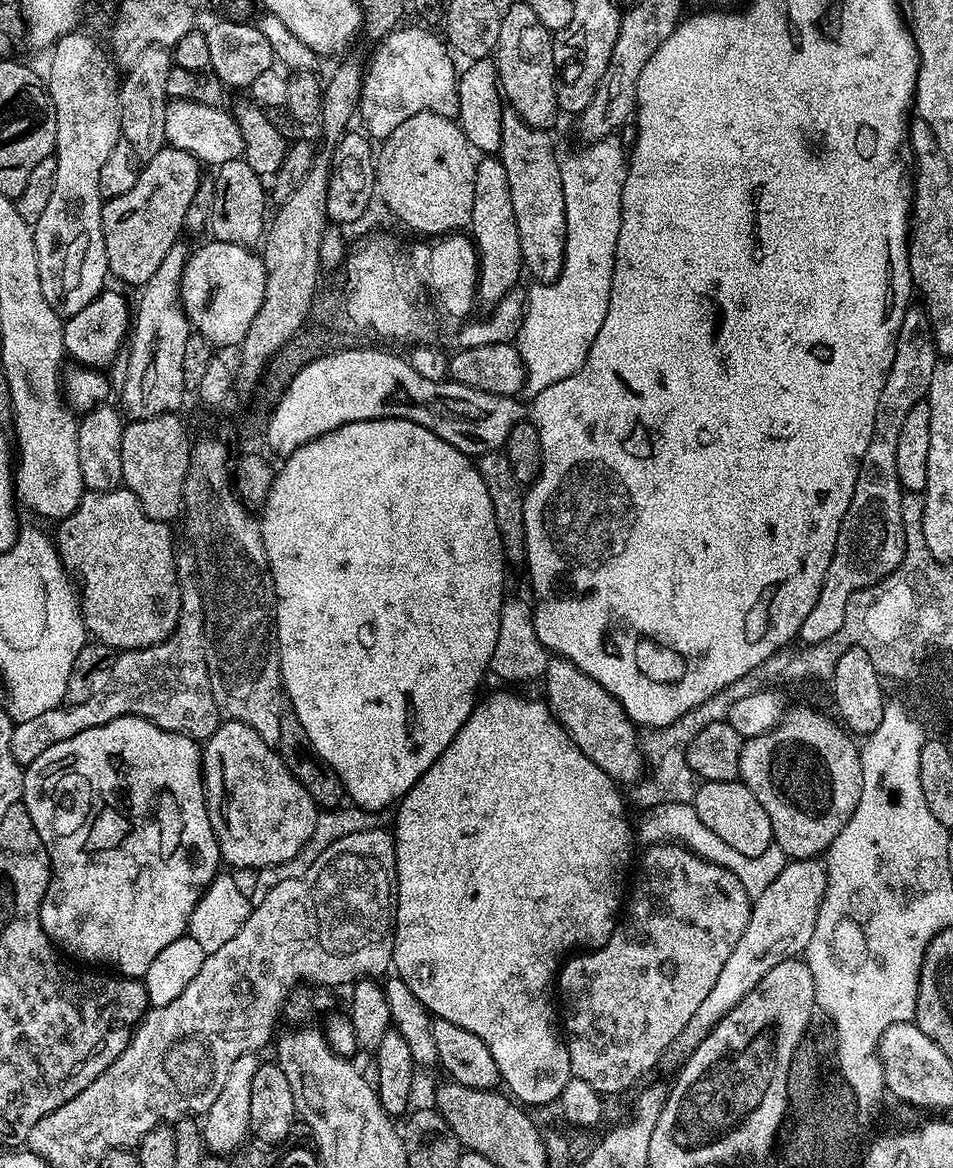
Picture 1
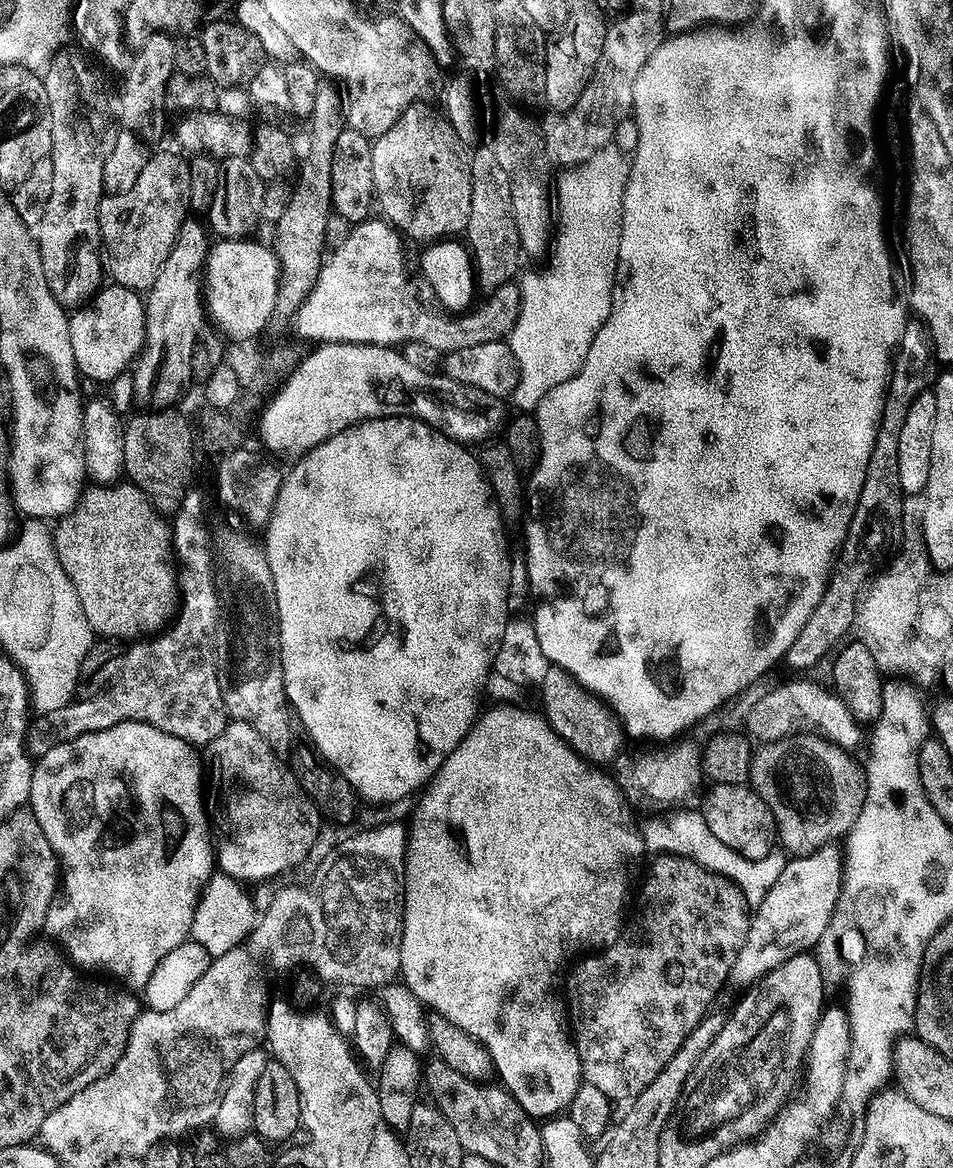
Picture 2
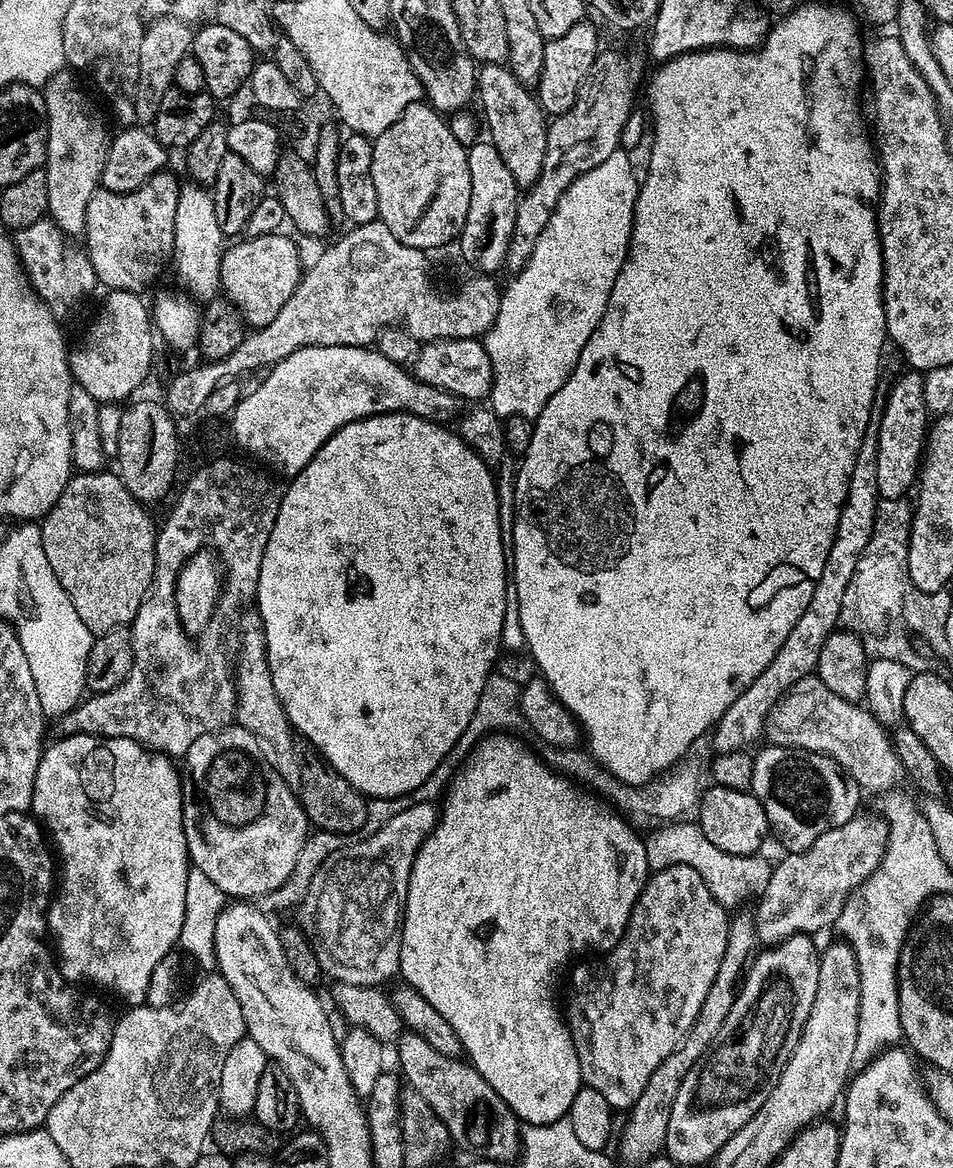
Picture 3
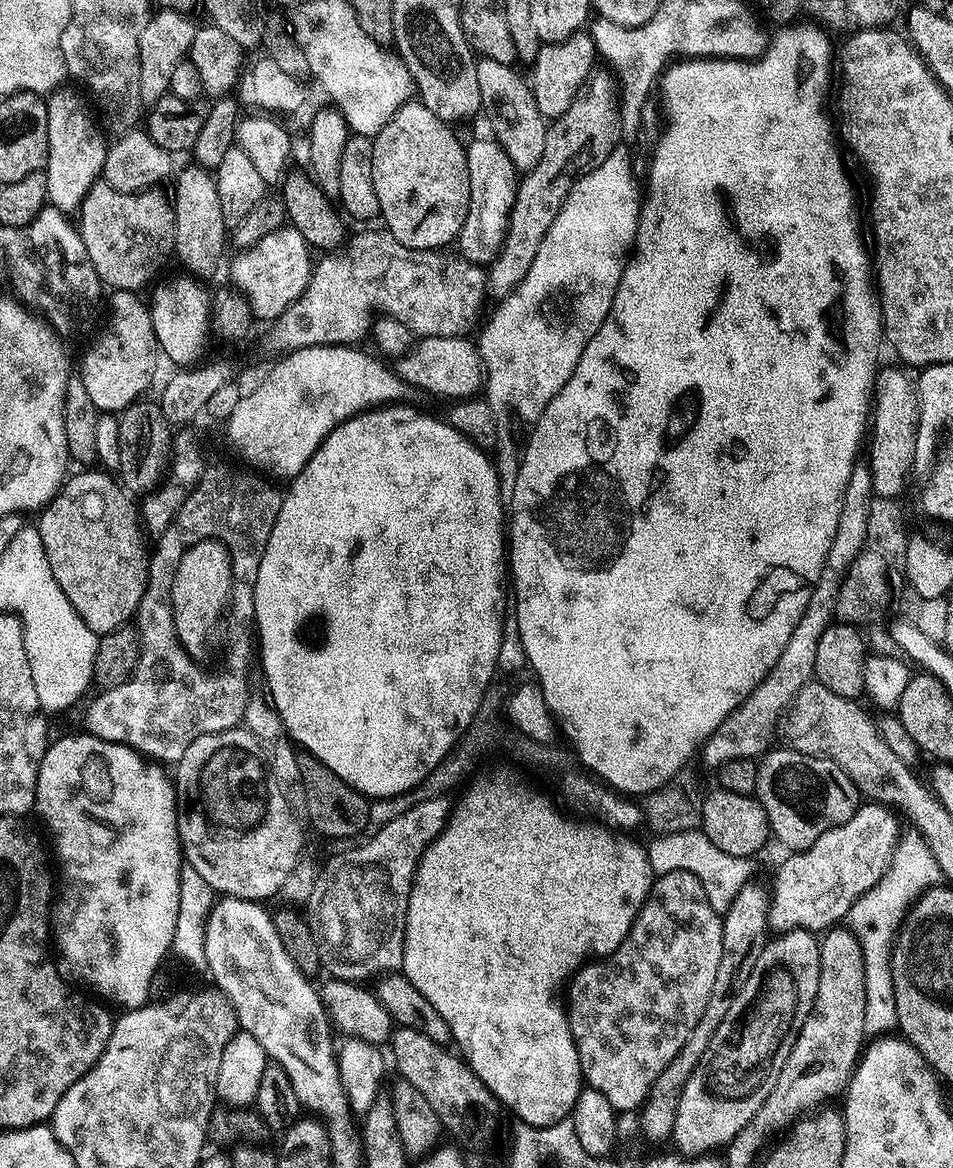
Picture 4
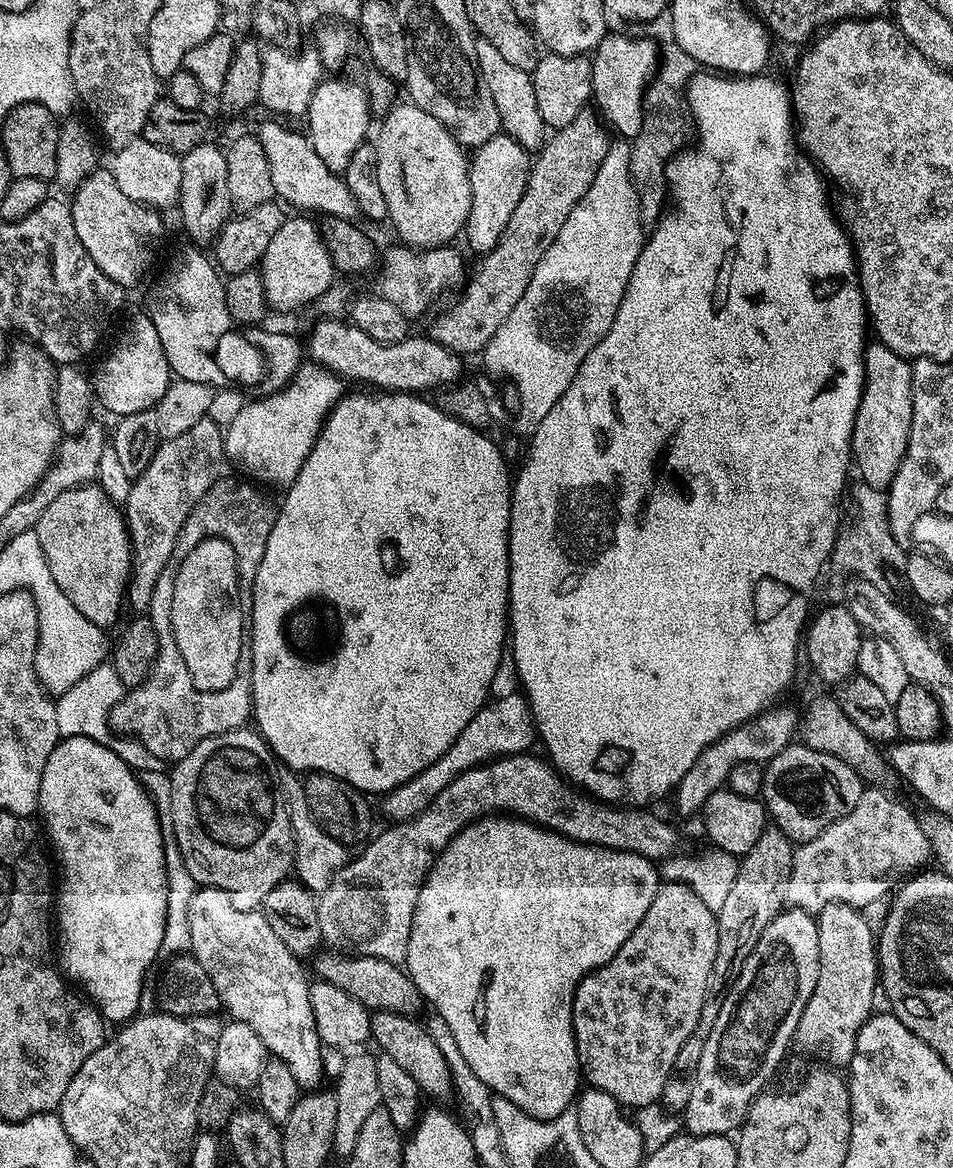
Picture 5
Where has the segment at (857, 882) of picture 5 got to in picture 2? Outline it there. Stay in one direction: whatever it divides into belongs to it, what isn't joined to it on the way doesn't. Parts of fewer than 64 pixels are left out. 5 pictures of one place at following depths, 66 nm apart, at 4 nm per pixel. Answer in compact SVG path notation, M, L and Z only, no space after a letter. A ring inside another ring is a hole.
M835 843L822 846L809 856L797 856L784 865L778 882L770 886L770 894L755 909L747 930L747 938L740 947L737 967L759 978L789 957L808 950L811 944L822 941L828 934L828 923L838 902L840 883L846 871L845 857Z

